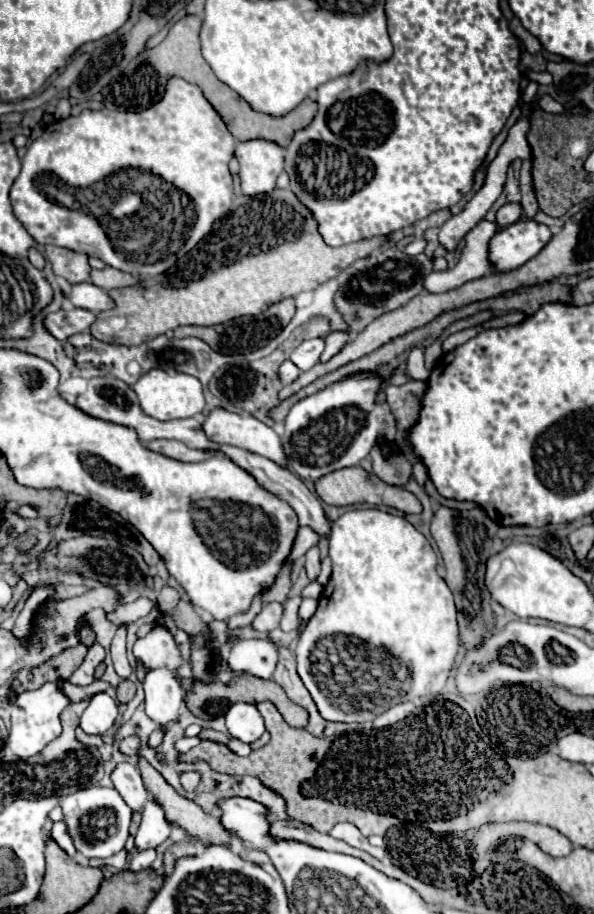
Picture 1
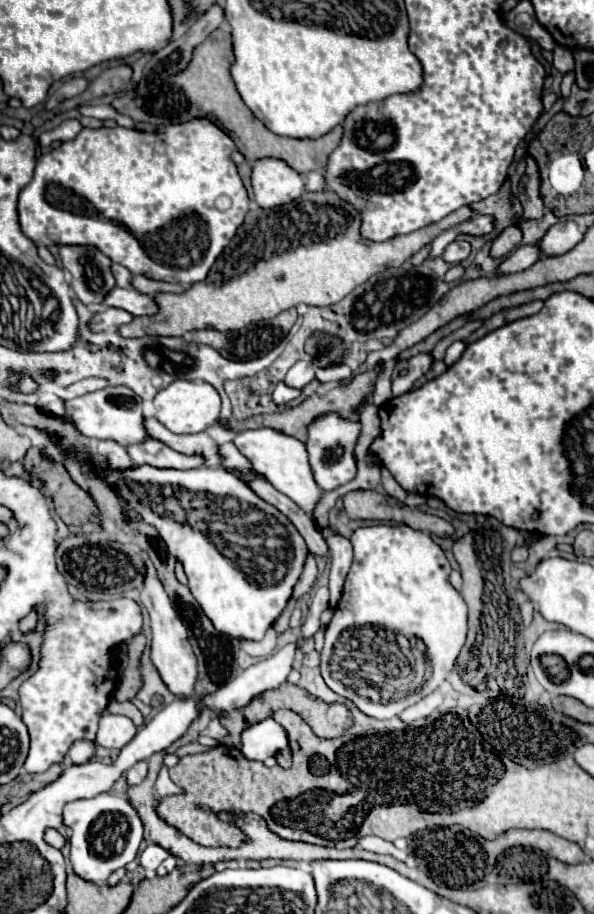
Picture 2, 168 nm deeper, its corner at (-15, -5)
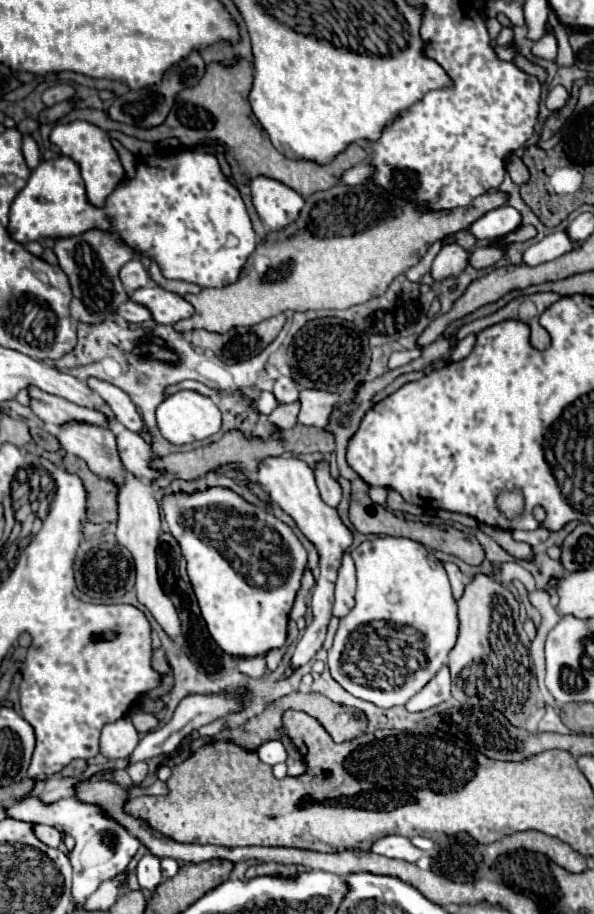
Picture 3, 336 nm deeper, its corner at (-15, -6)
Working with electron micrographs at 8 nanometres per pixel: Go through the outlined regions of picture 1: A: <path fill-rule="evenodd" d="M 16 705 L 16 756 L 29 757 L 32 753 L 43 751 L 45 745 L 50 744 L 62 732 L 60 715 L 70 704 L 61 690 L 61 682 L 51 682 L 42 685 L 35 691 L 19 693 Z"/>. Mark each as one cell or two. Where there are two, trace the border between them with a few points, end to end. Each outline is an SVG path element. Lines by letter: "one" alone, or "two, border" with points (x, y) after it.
A: one

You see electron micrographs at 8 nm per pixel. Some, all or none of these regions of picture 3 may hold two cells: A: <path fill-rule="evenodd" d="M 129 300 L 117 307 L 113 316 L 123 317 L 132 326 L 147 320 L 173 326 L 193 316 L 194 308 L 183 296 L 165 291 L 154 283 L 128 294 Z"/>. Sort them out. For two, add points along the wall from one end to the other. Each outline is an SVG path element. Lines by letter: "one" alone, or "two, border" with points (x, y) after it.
A: two, border (129, 300), (144, 306), (152, 319)

